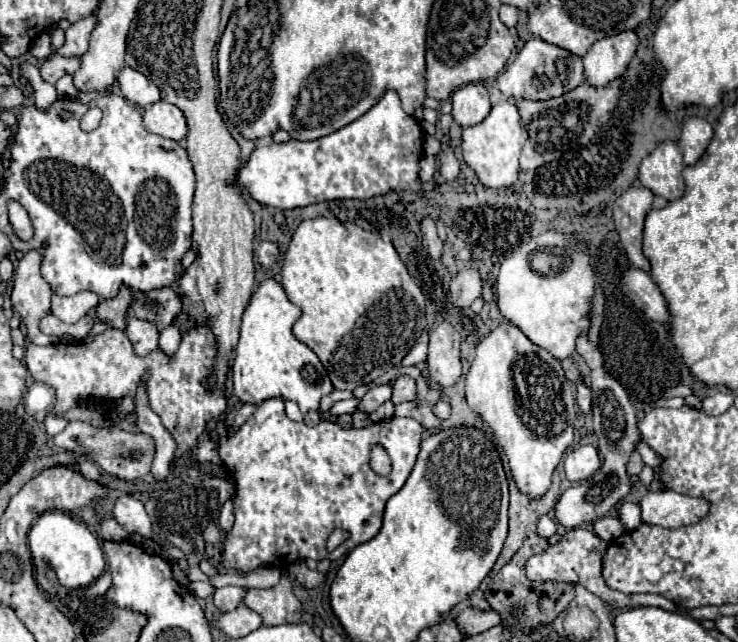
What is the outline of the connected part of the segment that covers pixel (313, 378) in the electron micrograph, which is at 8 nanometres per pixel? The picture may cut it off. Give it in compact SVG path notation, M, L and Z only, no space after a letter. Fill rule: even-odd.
M269 278L255 288L249 306L243 312L241 338L231 366L235 396L243 404L261 404L269 398L283 398L297 402L301 412L307 414L309 410L319 410L321 398L335 390L317 354L291 332L291 326L299 316L301 310L289 302L283 286L275 278Z

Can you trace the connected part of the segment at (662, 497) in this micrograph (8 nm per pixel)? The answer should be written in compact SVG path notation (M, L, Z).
M673 490L647 492L641 500L641 516L647 524L657 524L663 528L681 528L697 524L709 514L711 502L705 498L695 498L679 494Z

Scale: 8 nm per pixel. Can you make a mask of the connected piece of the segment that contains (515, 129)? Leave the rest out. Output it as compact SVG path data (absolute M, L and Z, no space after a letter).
M505 100L499 104L493 104L489 116L471 128L463 128L463 158L465 162L475 170L479 180L489 188L505 188L517 182L519 176L519 154L527 140L527 134L521 124L519 108L517 104Z

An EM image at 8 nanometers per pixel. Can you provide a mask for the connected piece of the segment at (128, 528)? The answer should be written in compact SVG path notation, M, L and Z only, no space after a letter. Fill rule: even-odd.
M123 494L113 502L113 518L125 528L125 532L137 532L143 538L151 536L151 520L143 508L143 502L131 494Z

